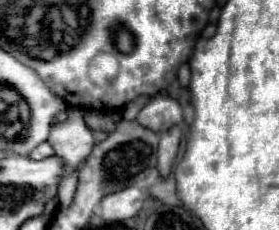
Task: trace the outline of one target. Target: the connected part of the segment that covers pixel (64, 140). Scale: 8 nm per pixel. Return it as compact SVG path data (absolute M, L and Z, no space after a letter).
M68 107L66 111L68 111L66 121L52 125L48 143L54 149L54 153L64 157L66 165L70 165L72 169L72 167L80 167L82 161L92 153L94 139L92 139L92 131L88 129L82 117L82 109Z

